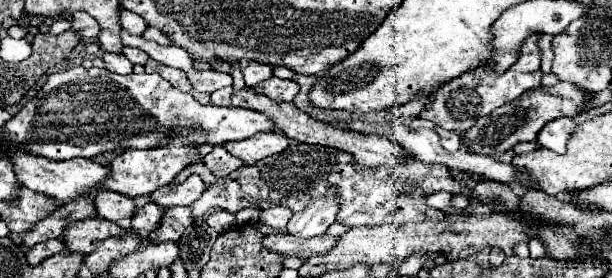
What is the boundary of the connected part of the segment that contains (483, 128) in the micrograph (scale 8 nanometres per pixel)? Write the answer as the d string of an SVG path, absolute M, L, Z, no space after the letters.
M556 83L554 87L542 87L542 89L532 89L520 95L520 99L514 99L512 103L506 103L504 107L498 107L492 111L492 115L476 119L476 125L464 131L464 141L466 149L476 155L502 155L510 151L516 143L520 141L534 141L538 131L552 119L556 117L574 117L576 113L582 111L582 105L590 101L590 97L578 89L572 87L572 83Z

